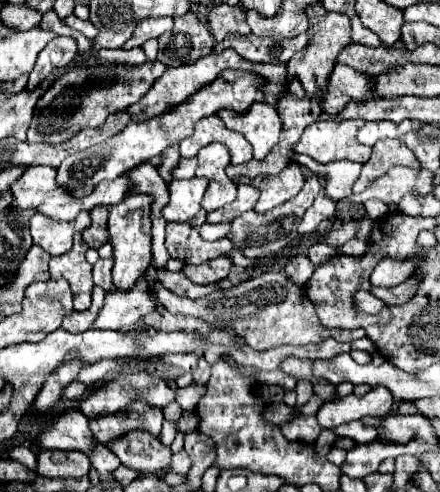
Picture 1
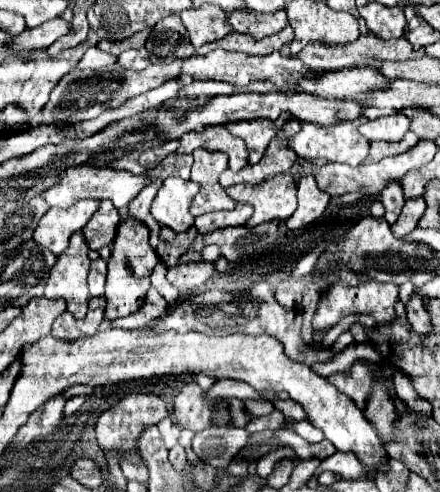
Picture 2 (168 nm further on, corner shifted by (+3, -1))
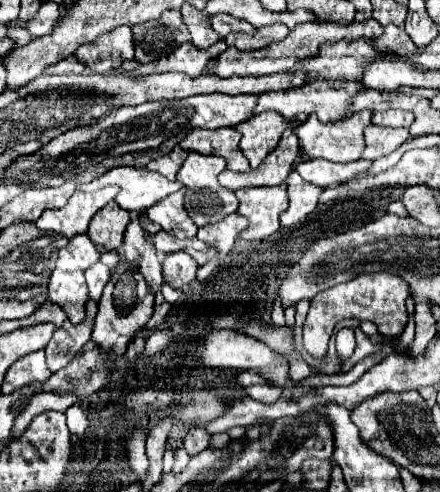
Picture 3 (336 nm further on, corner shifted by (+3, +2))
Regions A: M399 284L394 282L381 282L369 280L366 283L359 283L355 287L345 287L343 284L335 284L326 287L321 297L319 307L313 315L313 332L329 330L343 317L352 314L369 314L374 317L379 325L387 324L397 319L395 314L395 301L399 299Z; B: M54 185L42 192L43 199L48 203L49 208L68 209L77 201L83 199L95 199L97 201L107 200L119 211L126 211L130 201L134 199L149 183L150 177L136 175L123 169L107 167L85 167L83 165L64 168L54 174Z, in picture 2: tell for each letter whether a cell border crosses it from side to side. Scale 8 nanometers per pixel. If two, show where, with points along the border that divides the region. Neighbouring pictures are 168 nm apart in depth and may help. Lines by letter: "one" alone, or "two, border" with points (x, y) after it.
A: one
B: one

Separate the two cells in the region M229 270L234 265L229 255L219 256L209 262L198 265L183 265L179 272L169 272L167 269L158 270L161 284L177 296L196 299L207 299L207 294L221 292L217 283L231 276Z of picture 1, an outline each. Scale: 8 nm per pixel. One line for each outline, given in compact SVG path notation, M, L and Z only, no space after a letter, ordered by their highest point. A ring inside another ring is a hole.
M229 255L219 256L209 262L198 265L183 265L184 277L196 285L216 285L220 280L231 276L229 270L234 270L234 265Z
M167 269L158 270L158 278L161 284L176 294L177 296L196 299L207 299L207 294L213 294L213 292L221 292L221 288L216 284L210 285L196 285L188 278L184 277L183 272L169 272Z

